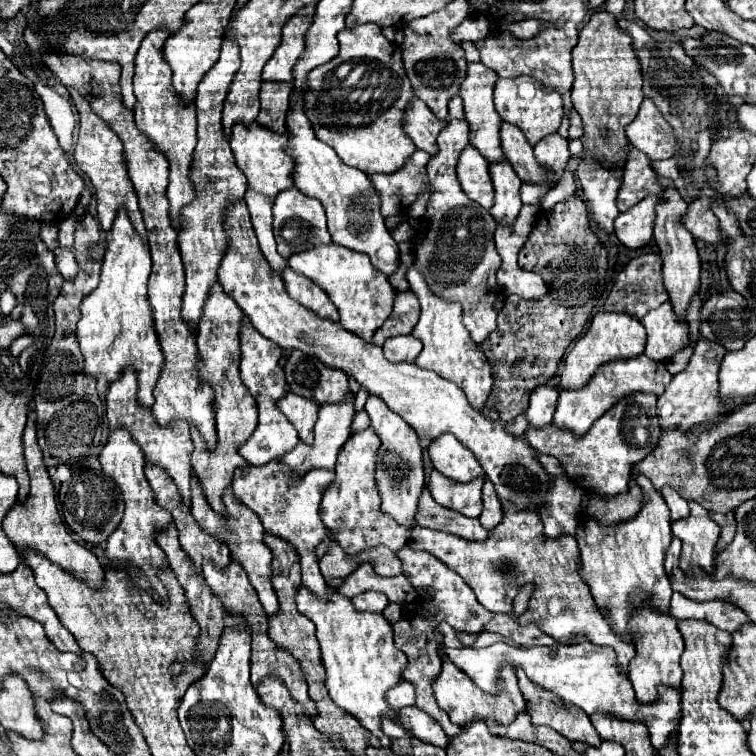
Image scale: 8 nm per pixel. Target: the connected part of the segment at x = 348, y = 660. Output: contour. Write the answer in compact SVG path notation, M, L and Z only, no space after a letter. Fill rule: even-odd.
M304 585L298 587L296 605L316 625L316 637L322 649L322 661L326 667L326 687L332 701L344 711L352 713L362 727L366 727L374 737L380 739L384 747L390 745L390 739L382 733L380 721L388 711L384 703L384 691L400 683L400 671L406 667L406 655L396 649L392 639L392 625L378 613L358 611L352 601L340 595L334 587L328 587L328 599L320 599L310 593Z

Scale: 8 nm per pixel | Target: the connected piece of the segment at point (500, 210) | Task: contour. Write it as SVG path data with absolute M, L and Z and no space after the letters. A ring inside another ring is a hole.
M508 161L490 165L490 175L496 189L496 203L490 209L490 215L496 219L496 223L512 225L520 213L522 201L520 201L520 177L510 169Z

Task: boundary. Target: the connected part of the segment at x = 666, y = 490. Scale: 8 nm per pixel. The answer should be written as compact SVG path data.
M664 485L662 487L662 495L664 495L664 499L666 499L666 503L668 503L668 507L670 507L670 511L672 511L672 521L678 521L678 519L682 519L682 517L688 517L688 503L686 503L686 499L684 497L680 497L672 487L668 487L668 485Z

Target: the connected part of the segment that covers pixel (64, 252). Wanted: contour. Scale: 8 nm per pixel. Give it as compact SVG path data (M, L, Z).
M58 247L54 251L54 259L56 259L56 265L58 265L58 271L62 273L64 279L74 279L76 273L78 273L78 263L74 259L74 251L72 249L64 249L64 247Z

